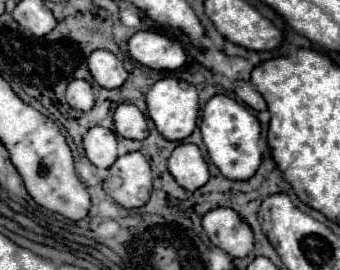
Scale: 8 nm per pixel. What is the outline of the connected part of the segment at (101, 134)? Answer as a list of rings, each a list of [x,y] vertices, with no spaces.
[[[92,127],[84,135],[84,149],[86,157],[102,169],[108,169],[116,161],[116,135],[104,127]]]

